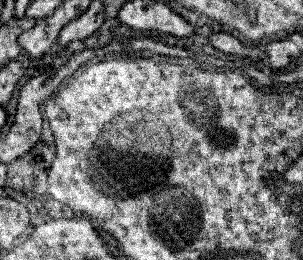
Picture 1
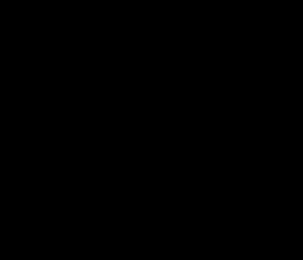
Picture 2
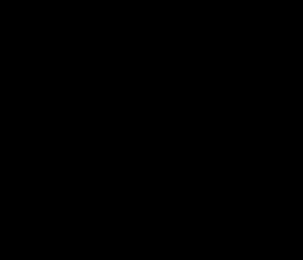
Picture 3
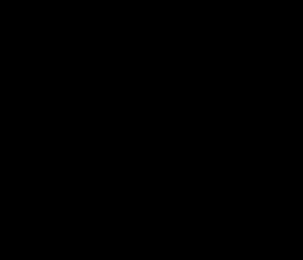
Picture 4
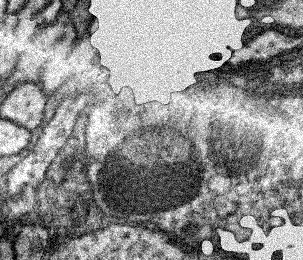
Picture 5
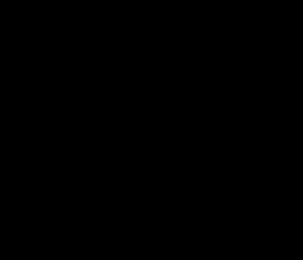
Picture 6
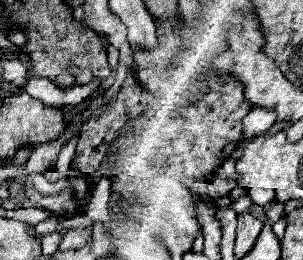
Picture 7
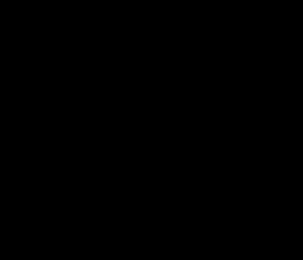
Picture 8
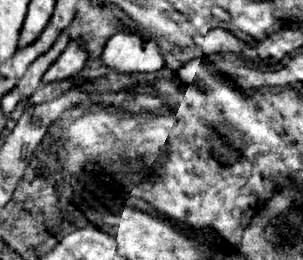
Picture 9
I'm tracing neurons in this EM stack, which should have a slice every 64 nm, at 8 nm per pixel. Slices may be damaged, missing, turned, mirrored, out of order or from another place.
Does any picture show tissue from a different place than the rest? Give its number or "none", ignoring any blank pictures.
7

